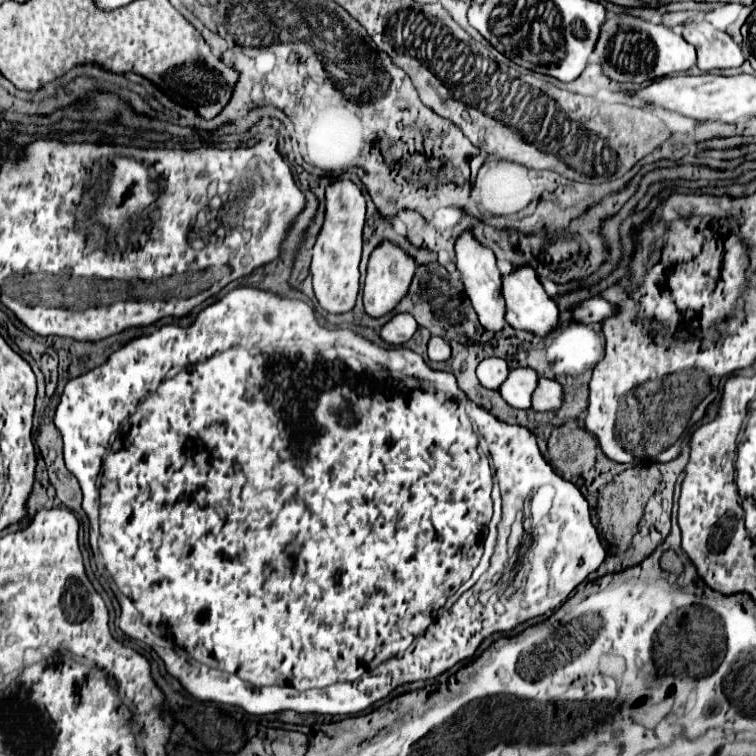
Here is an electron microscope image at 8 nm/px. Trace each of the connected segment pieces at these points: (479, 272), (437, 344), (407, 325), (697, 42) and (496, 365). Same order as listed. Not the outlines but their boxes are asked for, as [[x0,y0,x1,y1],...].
[[455,232,505,334],[429,336,451,362],[381,314,417,346],[683,20,745,72],[477,358,509,390]]

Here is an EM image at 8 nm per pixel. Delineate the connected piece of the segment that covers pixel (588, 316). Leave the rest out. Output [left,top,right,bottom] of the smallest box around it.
[573,298,619,322]

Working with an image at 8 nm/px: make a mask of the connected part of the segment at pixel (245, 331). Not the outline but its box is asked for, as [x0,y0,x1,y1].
[55,288,607,716]

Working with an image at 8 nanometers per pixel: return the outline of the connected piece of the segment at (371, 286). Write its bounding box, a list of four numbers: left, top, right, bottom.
[363,242,415,318]

